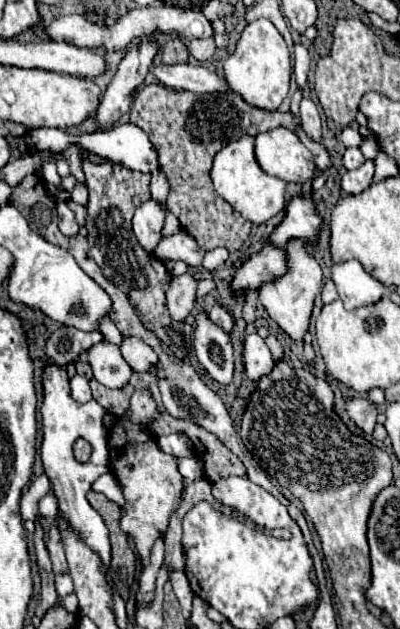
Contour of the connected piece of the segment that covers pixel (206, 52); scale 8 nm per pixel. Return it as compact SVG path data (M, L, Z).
M204 38L204 40L190 40L186 42L188 46L188 52L196 58L196 60L210 60L216 52L216 46L214 46L214 38Z

